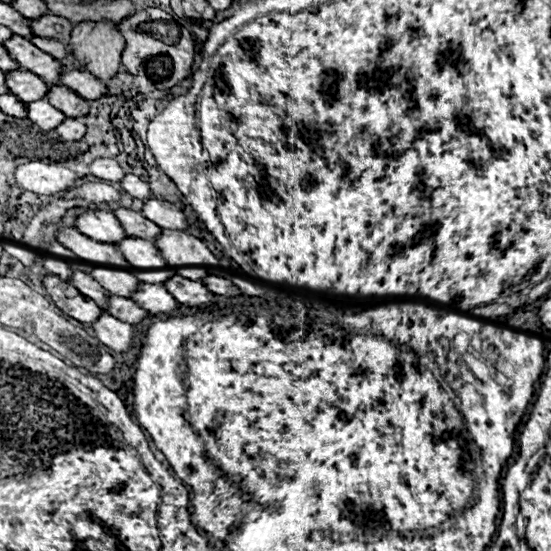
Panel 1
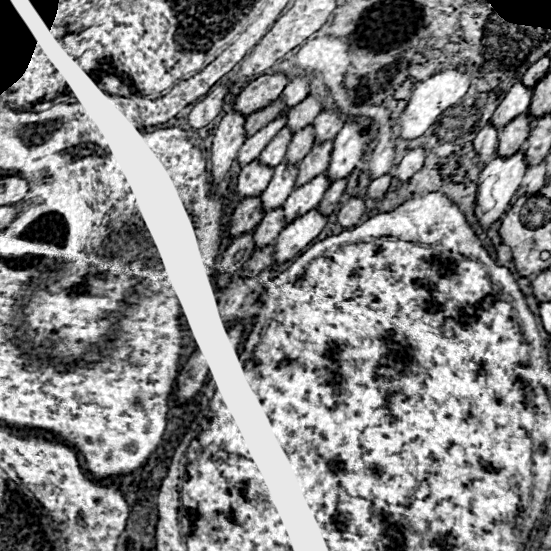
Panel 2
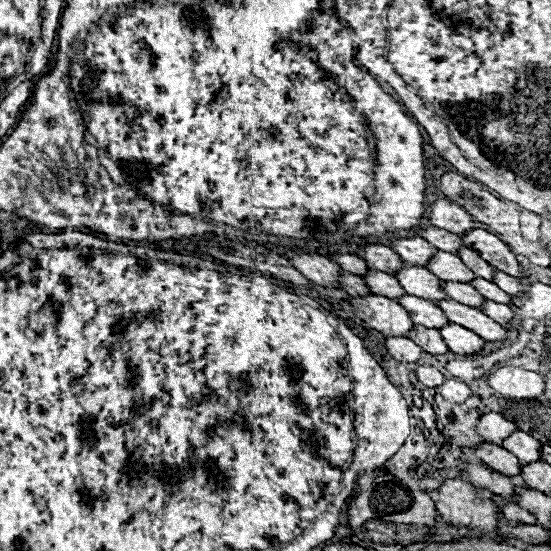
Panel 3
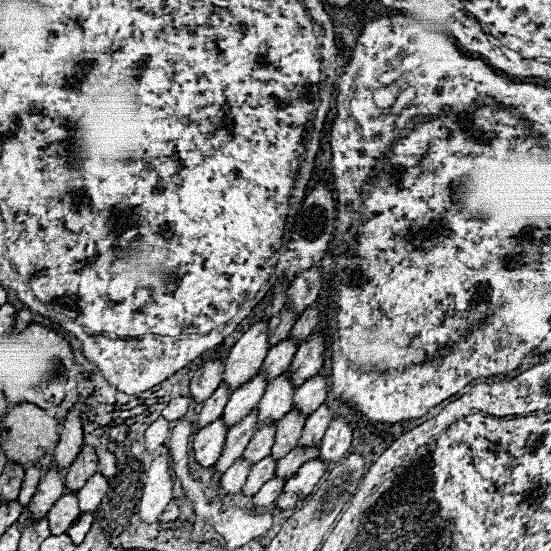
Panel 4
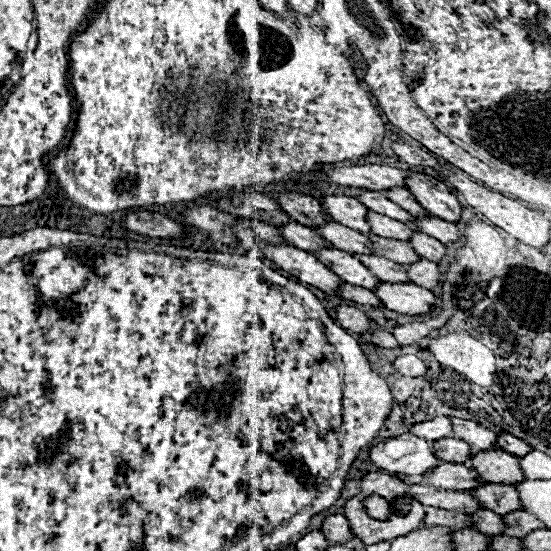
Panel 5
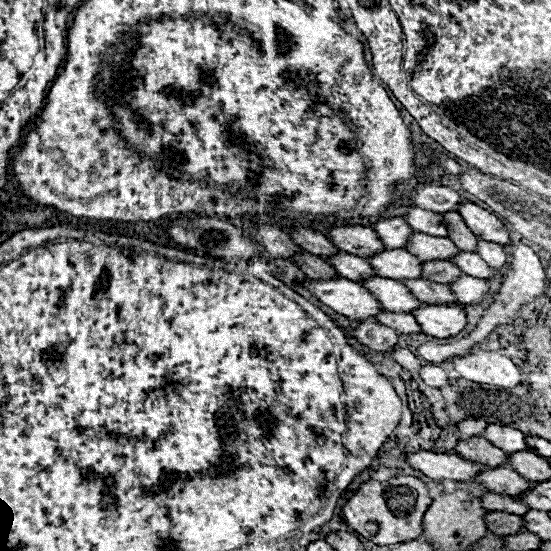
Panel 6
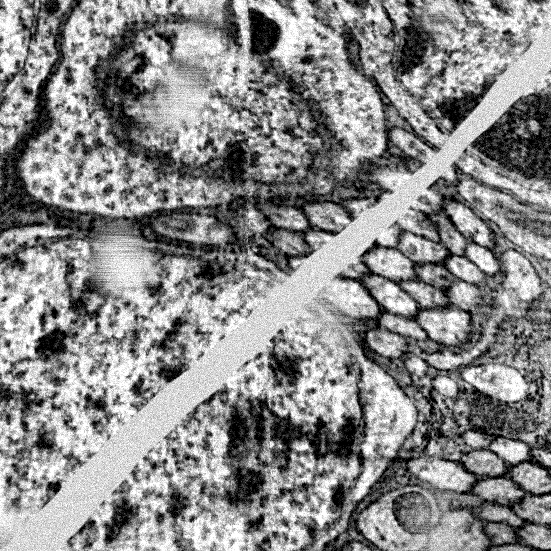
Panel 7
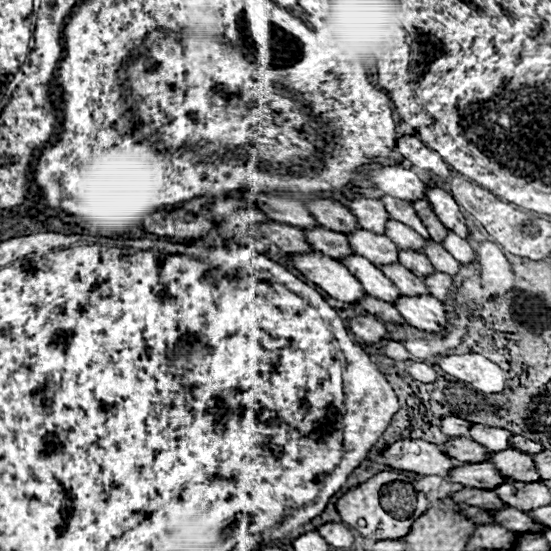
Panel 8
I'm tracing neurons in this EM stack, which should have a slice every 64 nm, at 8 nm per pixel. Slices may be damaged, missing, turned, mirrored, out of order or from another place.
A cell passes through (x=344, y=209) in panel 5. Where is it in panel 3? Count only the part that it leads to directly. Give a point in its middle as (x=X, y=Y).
(x=415, y=251)

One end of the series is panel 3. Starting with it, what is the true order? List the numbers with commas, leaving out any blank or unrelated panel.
3, 1, 4, 6, 7, 8, 2, 5

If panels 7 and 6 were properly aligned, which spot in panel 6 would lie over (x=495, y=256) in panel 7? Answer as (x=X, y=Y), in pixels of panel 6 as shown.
(x=498, y=246)

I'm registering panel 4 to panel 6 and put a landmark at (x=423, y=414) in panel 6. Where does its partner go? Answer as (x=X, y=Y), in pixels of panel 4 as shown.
(x=126, y=412)

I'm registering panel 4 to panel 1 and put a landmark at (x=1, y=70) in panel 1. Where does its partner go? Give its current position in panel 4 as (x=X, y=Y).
(x=46, y=541)

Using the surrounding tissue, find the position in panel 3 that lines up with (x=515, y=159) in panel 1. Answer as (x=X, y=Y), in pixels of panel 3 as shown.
(x=39, y=396)

